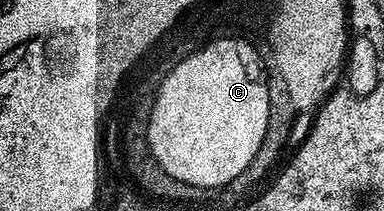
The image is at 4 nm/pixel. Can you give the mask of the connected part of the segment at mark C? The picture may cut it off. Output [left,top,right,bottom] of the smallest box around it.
[147,39,269,189]

